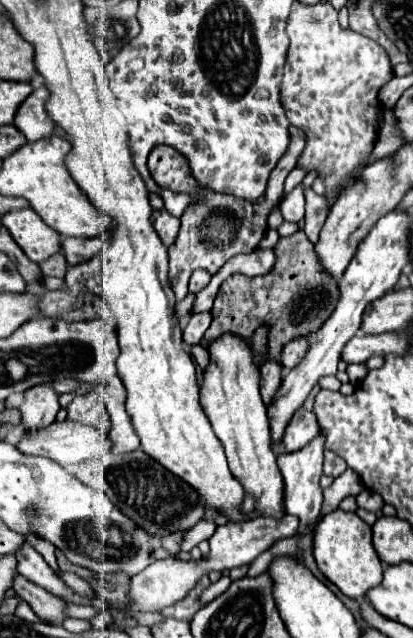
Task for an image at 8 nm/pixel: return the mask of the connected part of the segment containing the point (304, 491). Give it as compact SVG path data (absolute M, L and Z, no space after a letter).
M319 430L319 434L315 436L315 440L311 444L307 444L307 448L301 448L299 452L283 452L277 456L277 464L279 470L283 474L285 480L285 512L287 514L295 514L301 518L301 526L299 532L305 532L307 526L311 522L315 522L315 518L321 512L321 504L323 504L323 492L319 486L319 478L321 478L321 468L323 468L323 452L325 452L325 440L323 440L323 430Z

